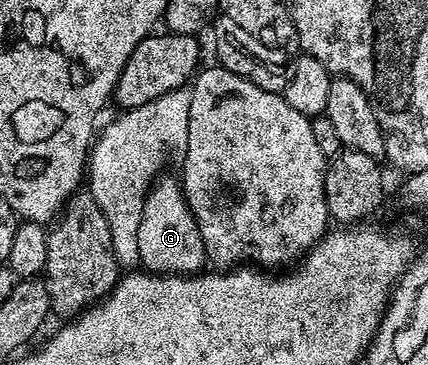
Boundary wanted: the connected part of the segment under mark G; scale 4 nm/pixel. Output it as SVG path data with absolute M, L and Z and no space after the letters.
M161 177L149 189L149 196L145 199L143 221L139 221L139 257L140 266L150 273L197 273L207 263L203 237L199 233L199 225L191 213L185 200L185 194L180 182L176 178Z

